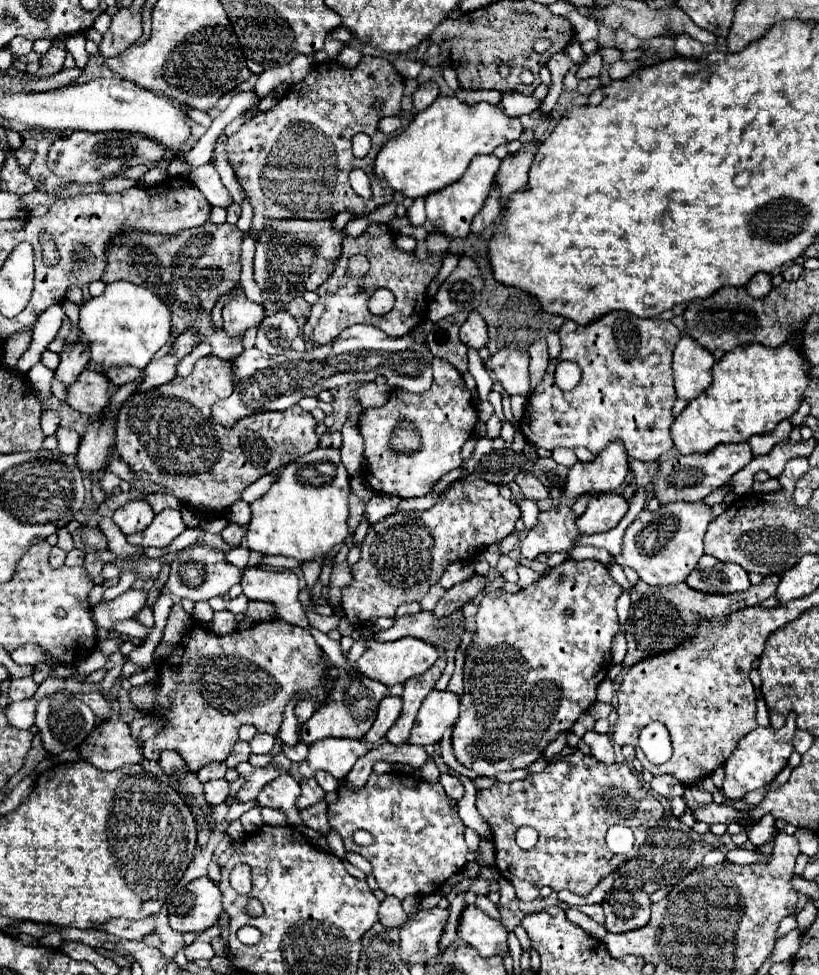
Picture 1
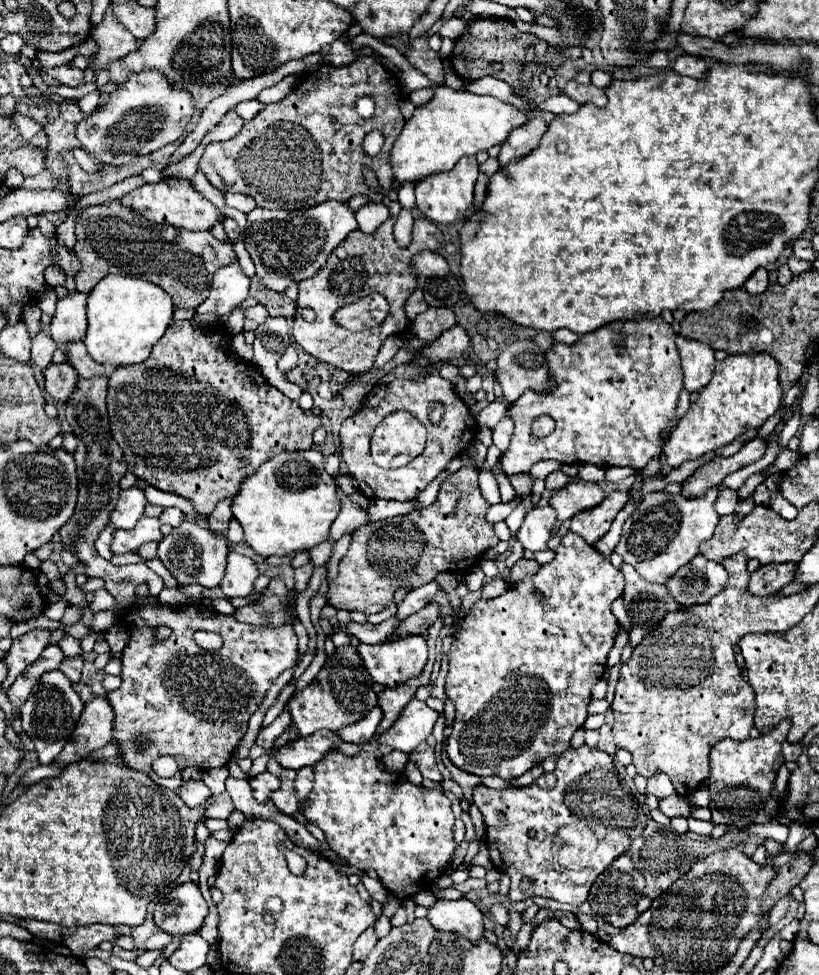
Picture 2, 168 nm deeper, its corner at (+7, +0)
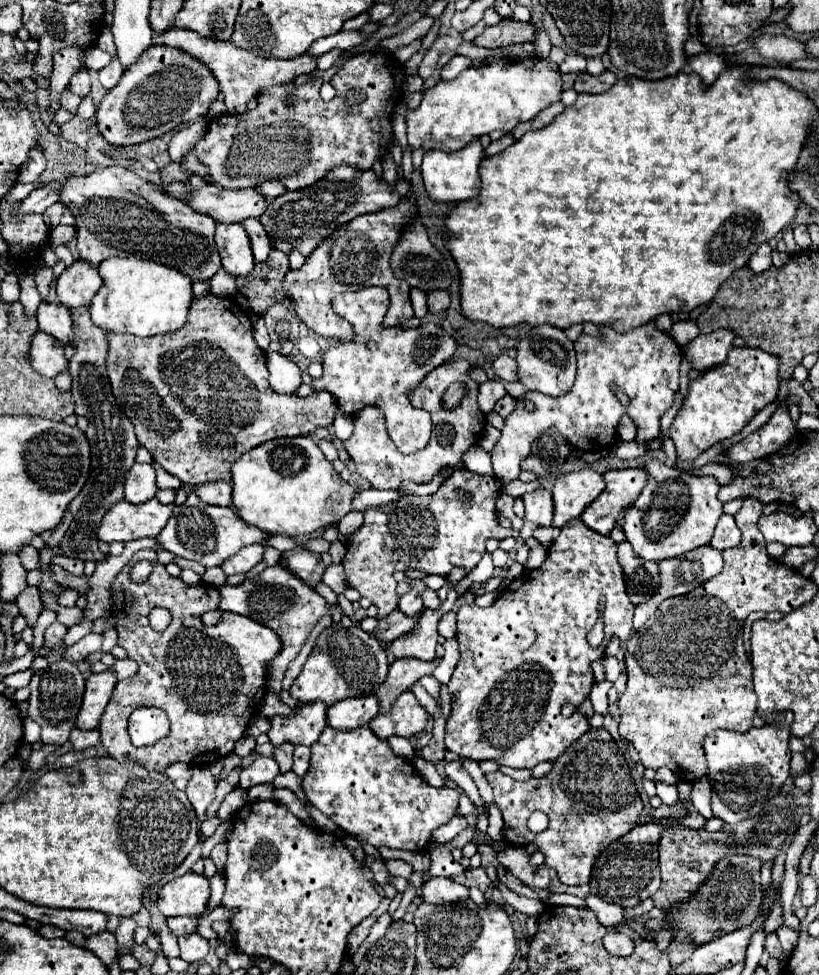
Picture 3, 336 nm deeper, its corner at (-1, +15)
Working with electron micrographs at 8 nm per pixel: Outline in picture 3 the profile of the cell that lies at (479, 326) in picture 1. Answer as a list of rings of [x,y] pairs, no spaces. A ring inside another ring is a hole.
[[[365,287],[335,297],[335,313],[353,325],[355,335],[349,341],[339,341],[321,355],[323,375],[313,381],[311,387],[317,391],[329,391],[335,397],[337,405],[341,405],[343,411],[351,417],[355,417],[367,405],[379,407],[385,415],[387,433],[393,439],[395,447],[401,453],[409,455],[429,443],[433,427],[431,415],[423,409],[415,409],[409,401],[409,395],[427,373],[455,355],[457,343],[433,321],[415,329],[383,327],[383,317],[388,305],[389,295],[381,287]]]

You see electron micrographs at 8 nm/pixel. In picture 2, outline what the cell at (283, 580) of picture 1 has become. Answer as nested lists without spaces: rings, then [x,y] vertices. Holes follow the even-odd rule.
[[[229,552],[227,572],[225,572],[223,580],[221,580],[221,590],[225,592],[227,598],[251,596],[257,576],[259,576],[257,564],[251,558],[241,556],[237,552]]]

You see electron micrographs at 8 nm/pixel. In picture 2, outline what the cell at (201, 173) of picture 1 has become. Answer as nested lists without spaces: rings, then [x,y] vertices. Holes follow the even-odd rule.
[[[223,192],[223,198],[225,198],[225,204],[231,206],[231,208],[237,208],[241,212],[251,212],[255,208],[253,200],[249,200],[249,196],[245,194],[231,194],[231,192]]]

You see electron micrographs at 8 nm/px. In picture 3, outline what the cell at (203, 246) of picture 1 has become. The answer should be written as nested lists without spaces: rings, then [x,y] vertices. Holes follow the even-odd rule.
[[[113,165],[113,167],[97,169],[97,171],[93,171],[91,175],[85,175],[85,177],[71,177],[71,179],[63,181],[63,185],[65,185],[65,189],[61,189],[61,203],[65,203],[67,209],[69,209],[69,211],[75,215],[75,219],[77,219],[77,223],[75,223],[75,227],[77,227],[77,251],[79,251],[81,259],[93,263],[95,267],[97,267],[103,259],[107,259],[107,257],[131,257],[131,255],[135,255],[137,259],[151,259],[151,261],[169,265],[169,267],[173,267],[173,269],[177,269],[177,271],[181,271],[181,273],[185,273],[185,275],[189,275],[193,281],[207,281],[207,279],[211,279],[211,277],[217,273],[217,269],[221,269],[221,257],[219,257],[217,245],[215,245],[215,241],[213,241],[215,221],[213,221],[209,215],[197,213],[197,211],[191,209],[187,203],[177,201],[175,197],[167,195],[161,187],[143,181],[143,179],[137,177],[133,171],[129,171],[129,169],[125,169],[125,167],[119,167],[119,165]]]

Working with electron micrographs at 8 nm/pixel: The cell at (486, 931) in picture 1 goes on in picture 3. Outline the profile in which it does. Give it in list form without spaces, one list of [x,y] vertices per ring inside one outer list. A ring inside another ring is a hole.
[[[431,877],[423,883],[423,901],[433,905],[455,903],[469,897],[469,889],[451,881],[449,877]]]

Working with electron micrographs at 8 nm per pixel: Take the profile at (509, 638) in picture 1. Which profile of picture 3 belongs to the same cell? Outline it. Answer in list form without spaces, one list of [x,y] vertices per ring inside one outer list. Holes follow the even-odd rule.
[[[573,519],[567,525],[563,525],[559,537],[547,549],[545,563],[539,569],[523,571],[517,579],[513,579],[511,585],[499,593],[497,601],[491,607],[481,609],[475,603],[459,607],[459,611],[457,611],[457,641],[459,641],[459,649],[461,649],[461,661],[455,667],[453,677],[449,681],[451,713],[449,713],[447,725],[445,725],[445,747],[449,751],[465,757],[465,759],[473,759],[473,761],[491,759],[491,761],[495,761],[499,765],[507,765],[507,767],[513,767],[513,769],[533,769],[535,765],[539,765],[543,761],[557,761],[557,757],[589,729],[587,717],[583,713],[579,713],[579,709],[571,717],[563,717],[561,715],[561,705],[563,703],[571,703],[571,705],[579,707],[585,701],[585,697],[591,693],[591,687],[595,683],[593,671],[591,671],[591,663],[603,657],[603,651],[605,651],[605,647],[609,645],[609,641],[613,637],[629,639],[629,635],[633,631],[631,619],[633,619],[633,607],[631,607],[629,597],[625,593],[625,581],[623,581],[621,567],[617,565],[617,545],[609,537],[593,533],[581,519]],[[597,619],[603,619],[603,623],[605,623],[605,639],[601,643],[601,647],[593,649],[593,647],[589,647],[585,637],[591,631],[591,627],[597,623]]]

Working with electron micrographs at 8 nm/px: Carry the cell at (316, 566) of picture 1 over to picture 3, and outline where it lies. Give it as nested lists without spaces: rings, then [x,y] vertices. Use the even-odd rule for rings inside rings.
[[[317,537],[317,539],[305,541],[303,547],[309,549],[309,551],[313,551],[313,553],[325,553],[325,551],[329,551],[329,541],[325,541],[323,537]]]

